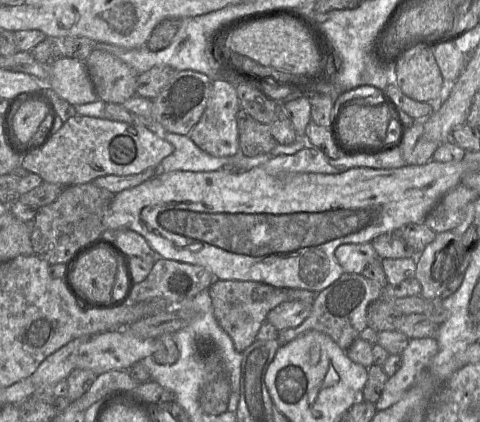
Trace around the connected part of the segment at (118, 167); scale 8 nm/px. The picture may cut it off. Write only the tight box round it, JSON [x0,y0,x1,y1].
[20,114,173,187]

